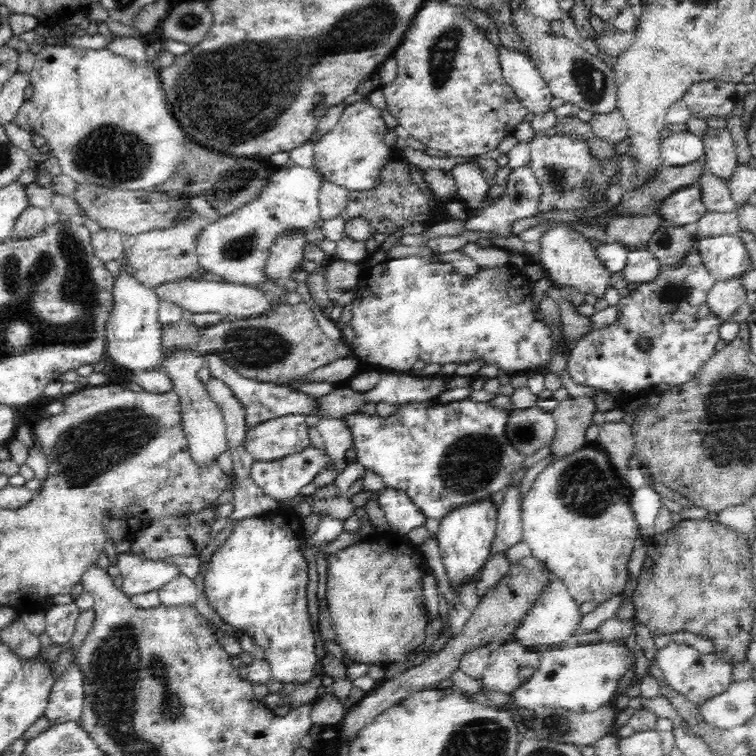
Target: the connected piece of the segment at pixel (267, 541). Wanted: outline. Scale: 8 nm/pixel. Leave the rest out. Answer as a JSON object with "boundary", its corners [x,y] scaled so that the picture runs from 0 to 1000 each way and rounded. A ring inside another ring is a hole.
{"boundary":[[[382,671],[380,675],[365,672],[317,689],[280,734],[270,757],[267,778],[275,799],[299,825],[317,837],[325,837],[339,852],[349,854],[360,898],[373,905],[397,906],[410,902],[422,874],[405,796],[407,743],[394,728],[394,717],[399,714],[399,688],[401,679],[390,671]]]}

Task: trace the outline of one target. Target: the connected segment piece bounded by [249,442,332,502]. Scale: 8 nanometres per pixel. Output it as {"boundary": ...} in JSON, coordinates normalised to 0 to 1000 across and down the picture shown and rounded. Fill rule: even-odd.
{"boundary":[[[410,585],[407,593],[398,594],[397,598],[385,601],[385,603],[365,610],[336,611],[329,632],[333,632],[339,643],[349,649],[349,653],[358,656],[362,661],[389,664],[389,659],[398,655],[401,646],[414,638],[418,627],[431,620],[437,614],[439,614],[439,607],[437,607],[437,601],[433,601],[433,595],[418,594]]]}

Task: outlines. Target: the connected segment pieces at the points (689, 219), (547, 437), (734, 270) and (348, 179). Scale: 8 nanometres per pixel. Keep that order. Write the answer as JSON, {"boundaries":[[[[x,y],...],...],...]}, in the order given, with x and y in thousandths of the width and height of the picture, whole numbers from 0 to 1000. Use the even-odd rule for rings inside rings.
{"boundaries":[[[[923,242],[892,254],[889,259],[877,265],[870,278],[878,295],[886,300],[921,295],[935,280]]],[[[710,537],[676,542],[669,557],[669,579],[694,604],[728,589],[734,569],[731,548]]],[[[976,311],[944,312],[938,315],[927,313],[925,320],[926,340],[931,347],[931,353],[947,372],[972,369],[985,357],[995,356],[995,345],[989,337],[989,331],[984,320]]],[[[481,128],[479,134],[458,139],[444,167],[415,189],[415,216],[431,237],[460,253],[489,253],[501,243],[503,225],[511,214],[524,210],[519,194],[508,189],[515,169],[503,144]]]]}

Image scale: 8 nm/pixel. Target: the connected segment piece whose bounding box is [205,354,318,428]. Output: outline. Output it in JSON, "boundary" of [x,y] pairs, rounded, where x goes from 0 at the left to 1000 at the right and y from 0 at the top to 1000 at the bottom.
{"boundary":[[[275,468],[271,472],[278,485],[278,495],[287,503],[294,503],[310,521],[310,526],[317,530],[324,542],[324,566],[333,566],[339,561],[347,561],[361,552],[378,550],[378,548],[410,549],[419,544],[419,529],[409,521],[386,516],[381,508],[369,509],[361,505],[340,504],[315,495],[290,468]]]}

